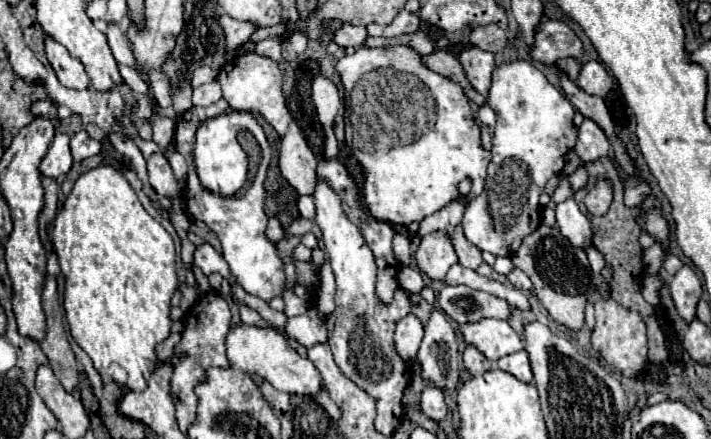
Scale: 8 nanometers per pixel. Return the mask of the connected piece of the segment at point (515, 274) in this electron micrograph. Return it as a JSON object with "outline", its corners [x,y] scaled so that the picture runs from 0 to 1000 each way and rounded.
{"outline":[[[722,613],[713,631],[716,631],[716,640],[719,640],[727,658],[733,658],[733,663],[747,663],[747,658],[750,658],[747,636],[744,636],[733,613]]]}

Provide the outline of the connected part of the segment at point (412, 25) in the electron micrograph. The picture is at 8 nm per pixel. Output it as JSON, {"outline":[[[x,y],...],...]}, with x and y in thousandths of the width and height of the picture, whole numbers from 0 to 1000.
{"outline":[[[564,21],[547,57],[539,62],[539,57],[522,52],[522,57],[516,57],[516,71],[522,84],[527,84],[527,80],[556,84],[556,80],[567,80],[567,75],[584,75],[589,66],[589,52],[592,52],[592,43],[586,30],[572,30],[570,21]]]}

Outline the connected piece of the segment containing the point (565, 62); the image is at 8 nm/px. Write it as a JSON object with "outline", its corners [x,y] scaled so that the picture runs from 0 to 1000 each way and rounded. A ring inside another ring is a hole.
{"outline":[[[800,130],[800,134],[789,134],[789,139],[783,139],[781,148],[783,148],[786,157],[795,157],[795,166],[800,166],[800,175],[803,175],[806,185],[814,175],[817,144],[814,144],[812,134],[806,134],[806,130]]]}

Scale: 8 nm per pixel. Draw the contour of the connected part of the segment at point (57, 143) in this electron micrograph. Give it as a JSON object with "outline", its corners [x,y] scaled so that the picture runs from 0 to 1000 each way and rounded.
{"outline":[[[80,303],[69,335],[69,349],[58,367],[58,394],[63,403],[80,408],[83,399],[97,394],[100,371],[103,371],[103,358],[100,358],[100,339],[97,339],[97,312],[91,303]]]}

